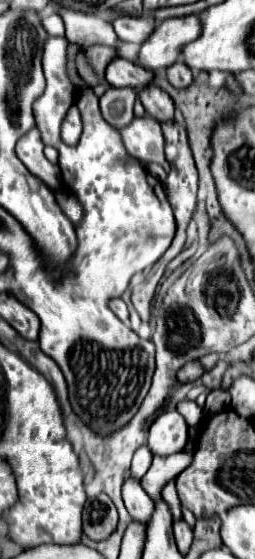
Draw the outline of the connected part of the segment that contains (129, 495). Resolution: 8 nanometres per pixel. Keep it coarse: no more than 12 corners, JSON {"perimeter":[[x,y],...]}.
{"perimeter":[[129,476],[123,502],[131,518],[149,520],[153,500],[141,480]]}

